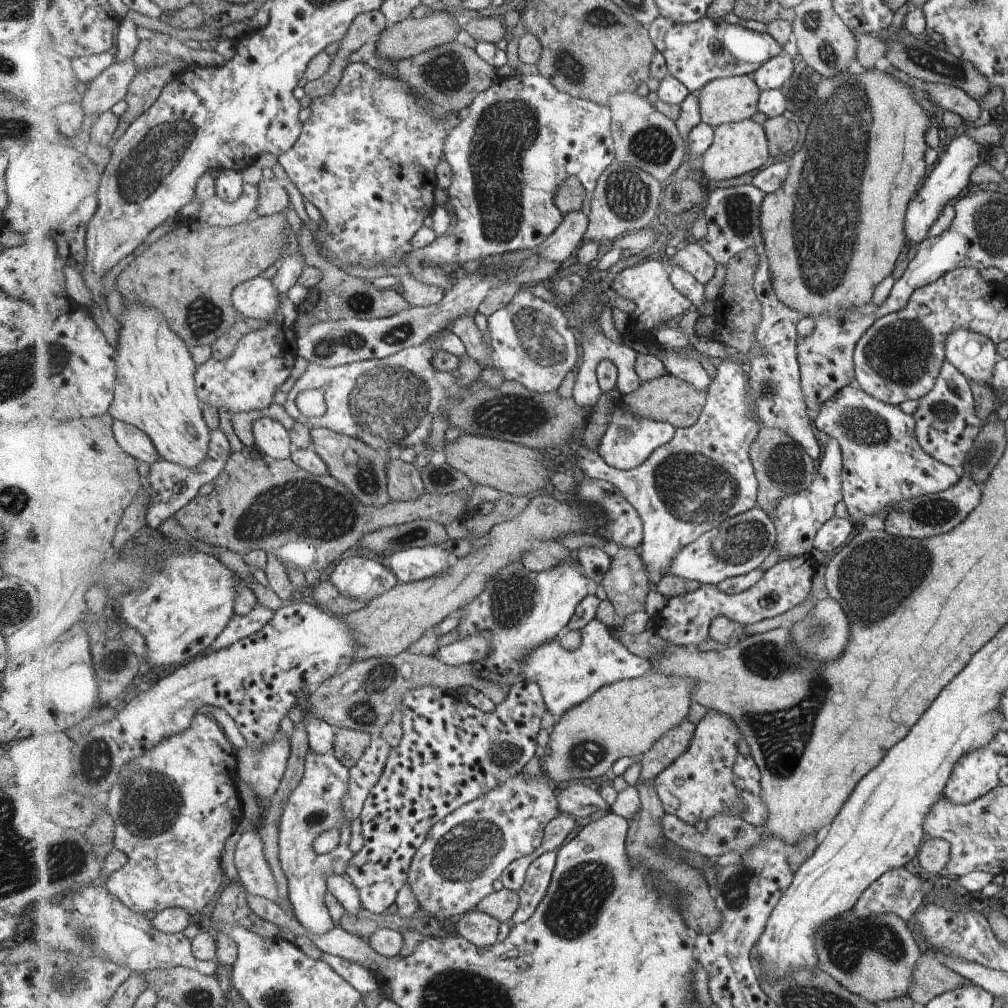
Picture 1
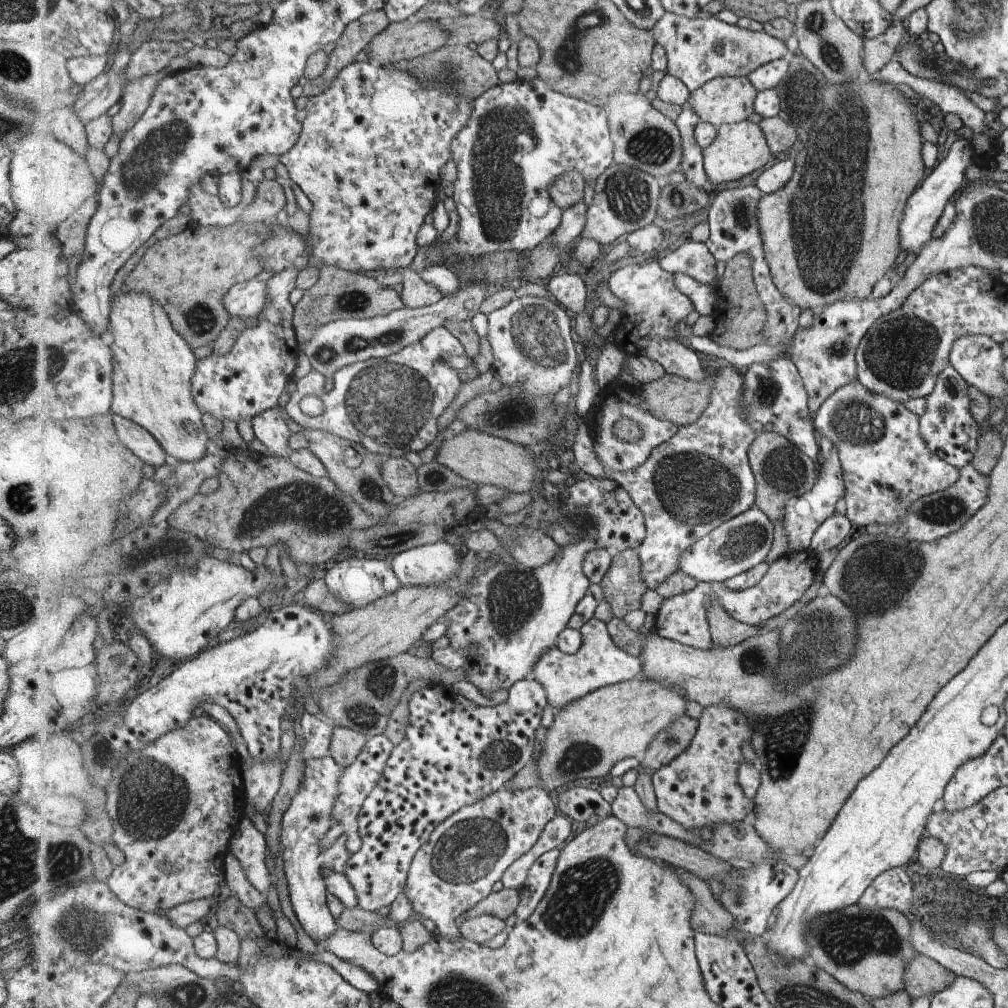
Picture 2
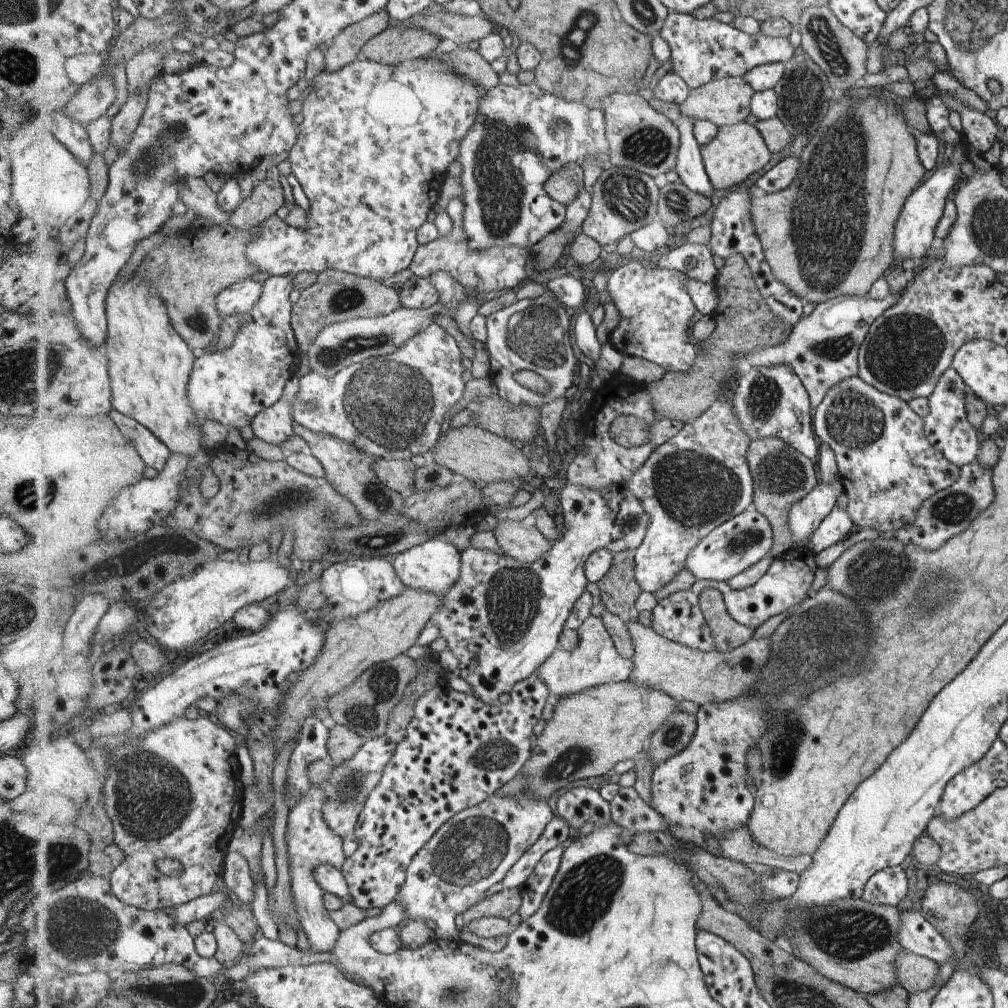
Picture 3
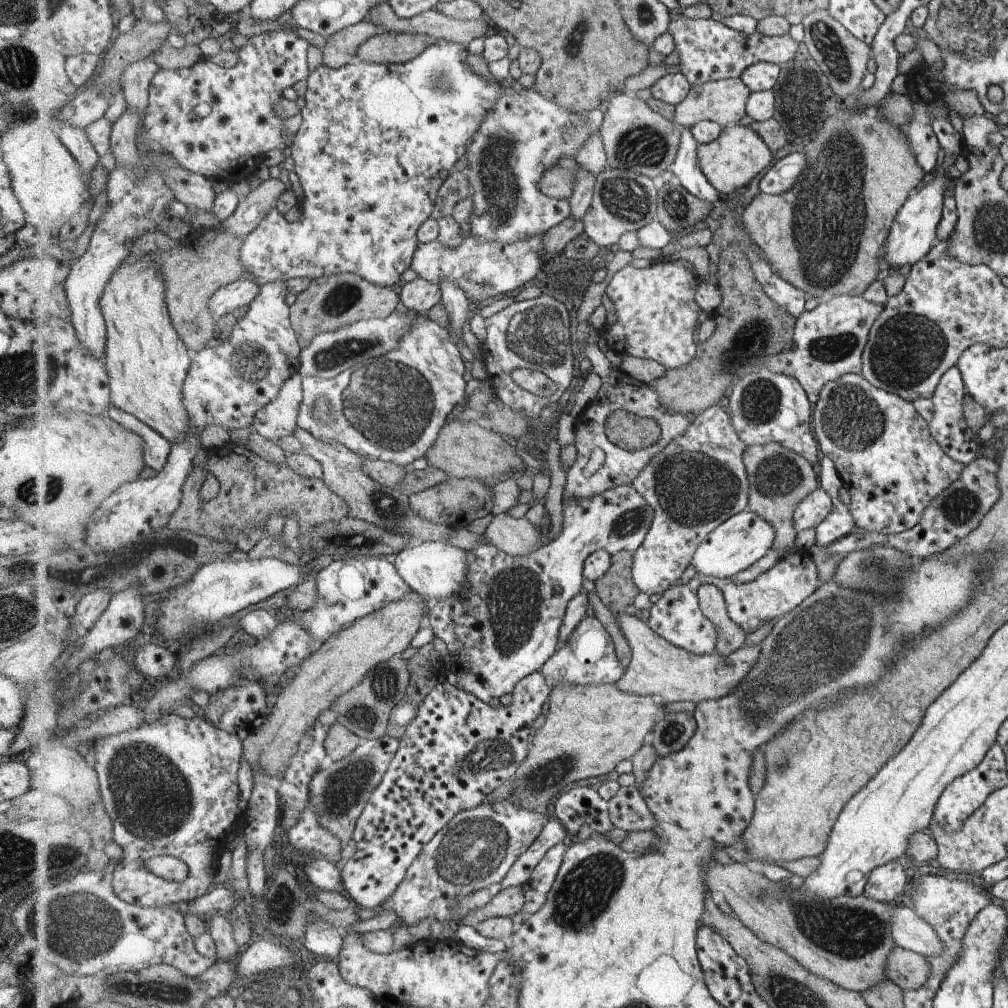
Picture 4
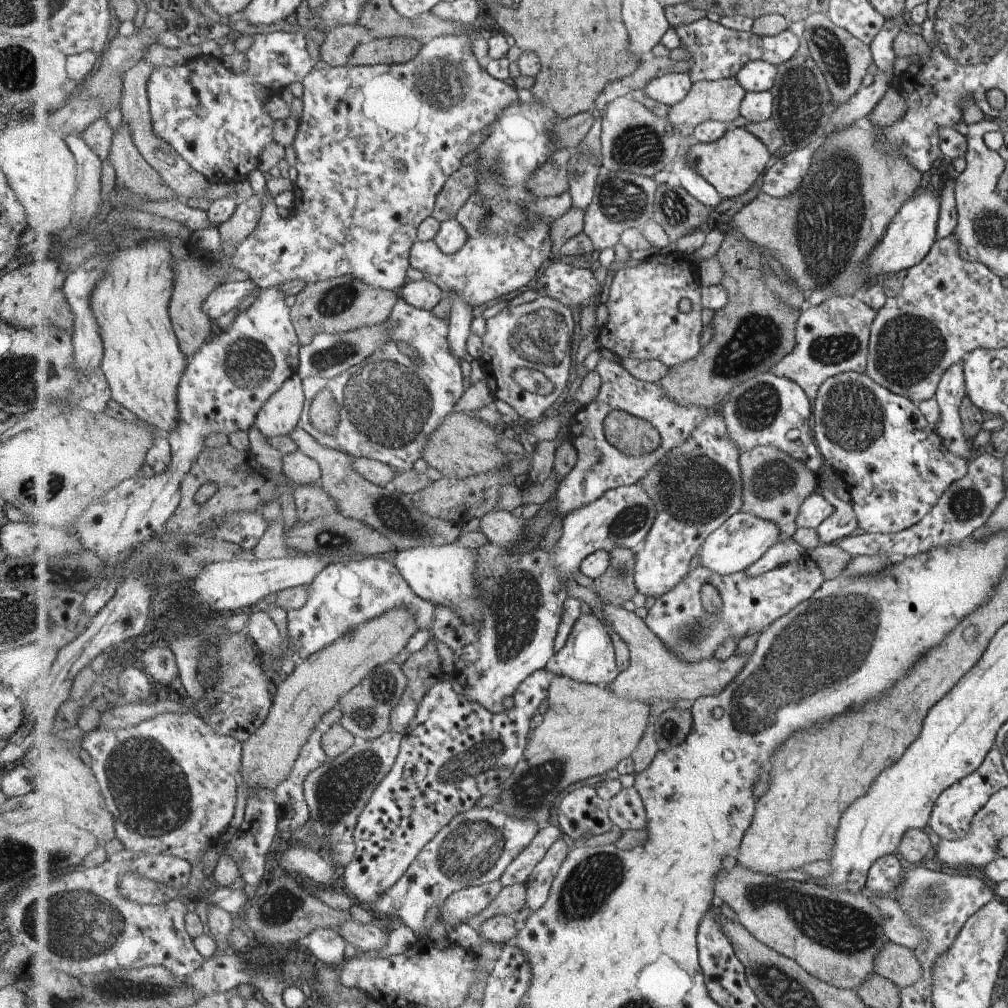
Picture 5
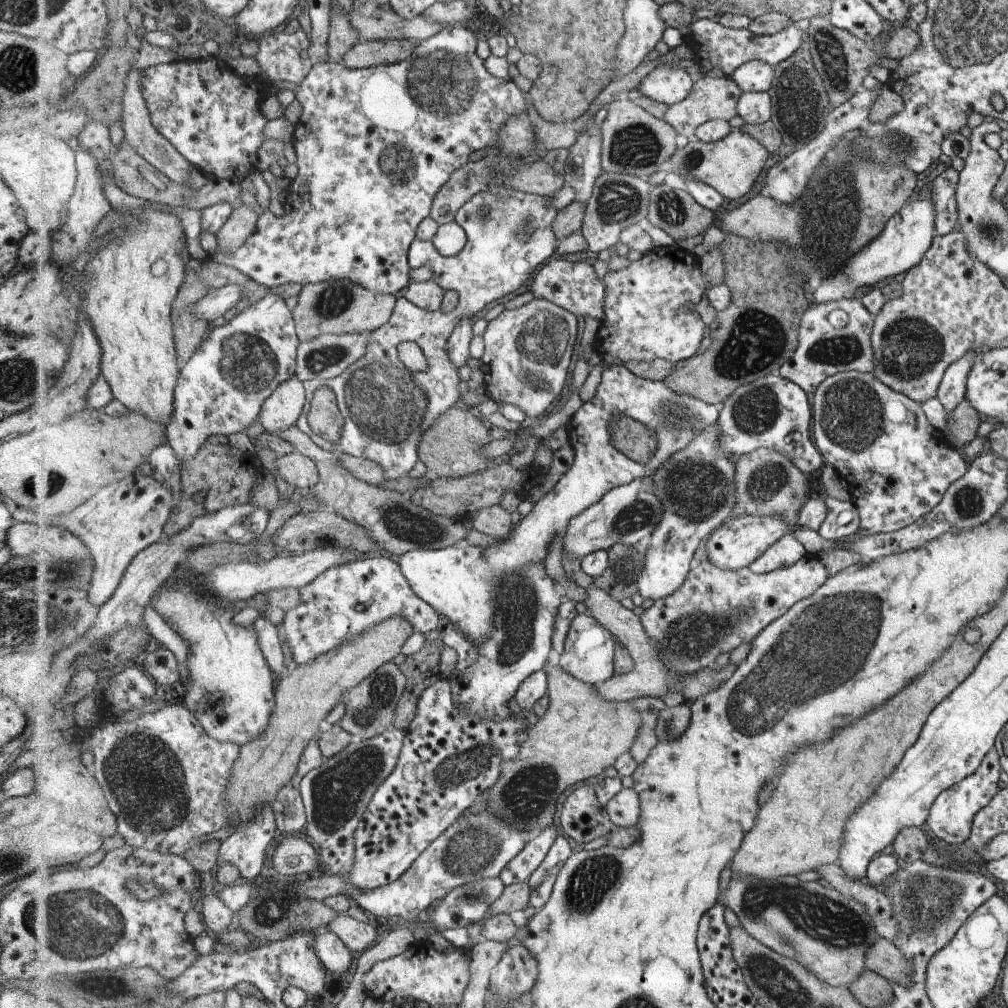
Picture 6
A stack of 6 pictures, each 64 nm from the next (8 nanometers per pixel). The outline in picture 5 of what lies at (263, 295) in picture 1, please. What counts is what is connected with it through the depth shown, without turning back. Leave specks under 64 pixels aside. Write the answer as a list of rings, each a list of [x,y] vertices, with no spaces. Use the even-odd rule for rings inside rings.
[[[253,280],[225,283],[218,286],[204,302],[204,313],[212,320],[221,318],[225,312],[235,310],[251,292],[255,284]]]

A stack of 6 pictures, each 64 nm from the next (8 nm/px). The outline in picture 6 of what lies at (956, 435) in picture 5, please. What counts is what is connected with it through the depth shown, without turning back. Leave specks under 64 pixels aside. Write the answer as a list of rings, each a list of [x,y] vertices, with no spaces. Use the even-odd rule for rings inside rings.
[[[979,347],[967,351],[963,357],[953,361],[940,380],[940,386],[936,392],[936,398],[942,404],[947,414],[951,413],[963,400],[965,392],[965,380],[968,380],[968,372],[972,368],[973,356],[979,352]]]

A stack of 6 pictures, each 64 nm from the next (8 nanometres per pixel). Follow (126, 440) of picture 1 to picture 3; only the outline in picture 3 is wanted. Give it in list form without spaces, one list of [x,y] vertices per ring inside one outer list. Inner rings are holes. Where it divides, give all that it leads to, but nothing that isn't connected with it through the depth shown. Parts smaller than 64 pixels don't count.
[[[115,408],[109,410],[108,416],[117,426],[134,440],[137,450],[144,458],[145,465],[161,472],[172,455],[172,450],[144,424],[136,418],[128,417]]]

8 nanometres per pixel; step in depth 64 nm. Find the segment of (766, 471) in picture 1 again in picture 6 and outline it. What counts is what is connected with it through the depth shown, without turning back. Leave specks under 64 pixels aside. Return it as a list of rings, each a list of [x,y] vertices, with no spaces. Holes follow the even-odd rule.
[[[765,447],[737,459],[735,465],[737,500],[731,518],[743,515],[781,515],[790,524],[789,532],[795,532],[799,527],[797,522],[800,510],[810,498],[809,485],[814,477],[799,470],[787,455]]]

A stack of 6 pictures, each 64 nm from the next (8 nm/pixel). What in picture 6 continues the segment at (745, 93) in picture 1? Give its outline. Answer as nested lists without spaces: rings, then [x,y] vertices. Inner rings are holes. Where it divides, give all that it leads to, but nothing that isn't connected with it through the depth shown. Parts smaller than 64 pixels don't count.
[[[700,76],[695,81],[692,93],[683,102],[671,105],[664,119],[675,128],[682,141],[695,138],[697,129],[715,119],[731,120],[738,115],[738,102],[744,90],[731,77]]]

